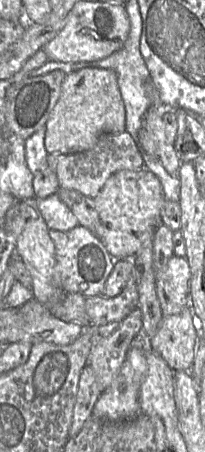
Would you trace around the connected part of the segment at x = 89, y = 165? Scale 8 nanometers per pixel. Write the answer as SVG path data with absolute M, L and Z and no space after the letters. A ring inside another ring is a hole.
M127 132L102 134L93 148L73 154L48 154L47 165L55 173L59 188L75 190L94 199L107 179L121 170L140 170L144 160L133 137Z

